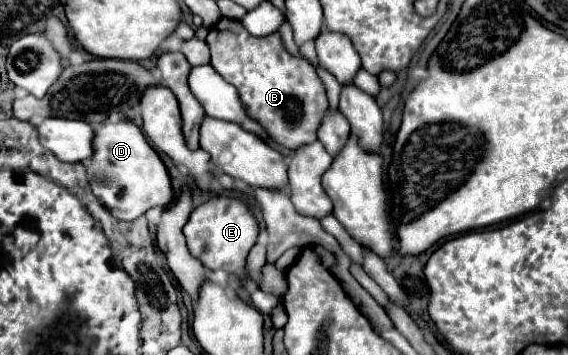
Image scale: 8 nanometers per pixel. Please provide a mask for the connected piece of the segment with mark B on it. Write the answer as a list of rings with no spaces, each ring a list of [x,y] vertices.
[[[223,19],[217,25],[209,29],[207,45],[211,49],[211,65],[213,69],[239,91],[239,99],[251,119],[263,125],[263,129],[283,147],[287,149],[299,149],[313,141],[317,141],[317,129],[321,125],[321,117],[327,113],[327,95],[325,87],[317,75],[317,71],[305,61],[289,55],[283,49],[281,37],[277,33],[267,37],[253,37],[247,33],[247,29],[239,21]]]

